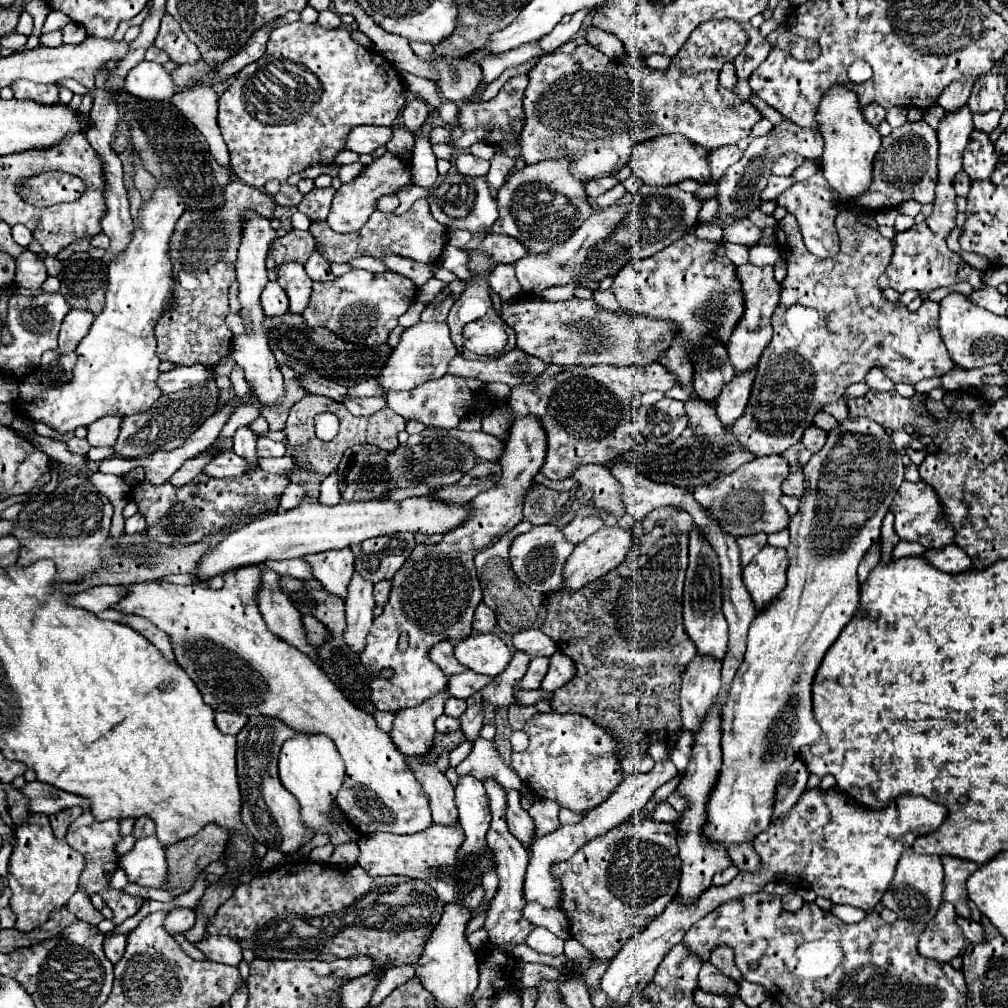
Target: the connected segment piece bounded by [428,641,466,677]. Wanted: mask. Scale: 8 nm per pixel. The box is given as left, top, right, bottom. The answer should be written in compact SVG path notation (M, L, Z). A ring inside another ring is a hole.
M440 641L440 643L436 643L436 645L428 651L428 657L430 657L430 661L436 663L448 677L466 671L466 667L456 661L456 657L454 657L454 645L452 645L450 641Z

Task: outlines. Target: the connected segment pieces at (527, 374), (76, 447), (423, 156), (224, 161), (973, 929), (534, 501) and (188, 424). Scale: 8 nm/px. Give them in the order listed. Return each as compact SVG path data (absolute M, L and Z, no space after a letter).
M512 349L488 361L470 361L456 355L450 363L448 373L458 377L476 377L482 383L500 381L510 387L516 387L536 381L546 371L546 367L548 365L542 359L526 355L520 349Z
M72 437L68 443L68 451L74 453L74 455L80 455L80 457L86 457L88 451L90 451L90 443L86 439L78 439L78 437Z
M418 135L412 149L412 183L418 187L432 187L438 177L436 155L426 135Z
M196 85L184 93L176 93L172 97L172 103L182 111L182 115L204 135L208 141L212 157L222 165L230 167L230 155L226 149L226 143L220 135L216 113L218 113L218 95L212 87Z
M958 917L956 921L960 925L960 929L964 931L964 937L970 941L970 943L982 943L984 941L984 929L980 923L976 923L974 919L962 919Z
M532 485L524 499L524 517L532 521L532 525L550 523L550 519L564 507L570 495L578 489L576 485L567 492L558 492L543 485Z
M216 375L202 387L188 387L184 391L162 395L152 405L152 409L124 417L124 425L120 429L120 437L114 449L118 455L126 459L146 457L158 449L162 451L178 449L210 415L218 411L218 405L220 405L220 389L216 387Z

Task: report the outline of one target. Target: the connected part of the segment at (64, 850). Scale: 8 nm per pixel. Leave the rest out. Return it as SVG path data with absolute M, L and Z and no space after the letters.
M34 813L16 827L14 853L10 857L8 885L12 889L10 909L16 913L16 929L32 931L48 921L48 915L68 903L78 889L78 877L84 869L84 857L76 853L64 839L52 835L48 815Z

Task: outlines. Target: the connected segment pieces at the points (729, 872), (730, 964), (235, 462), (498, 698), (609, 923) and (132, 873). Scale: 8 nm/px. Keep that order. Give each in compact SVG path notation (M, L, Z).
M732 865L732 867L728 867L726 871L722 871L722 873L716 873L716 877L714 877L714 885L726 885L726 883L730 883L734 877L738 875L738 869L736 869L736 865Z
M724 947L714 949L712 951L712 957L710 957L710 963L716 969L720 969L728 979L732 979L736 983L742 981L742 973L734 967L734 961L732 961L732 949L724 949Z
M218 453L202 469L202 473L208 477L236 477L242 475L246 469L248 469L246 461L236 453Z
M514 653L510 665L500 673L490 685L482 689L484 701L490 701L494 707L508 707L514 701L514 687L520 683L528 669L530 657L526 653Z
M644 819L640 825L622 823L594 841L588 841L568 861L552 865L552 875L562 885L560 907L570 921L572 937L580 941L594 955L594 959L612 959L674 899L680 883L680 865L682 861L678 857L676 831L670 823L658 823L654 819Z
M146 837L136 841L132 851L120 857L118 869L122 869L130 883L142 887L166 887L166 849L156 841L156 837Z

